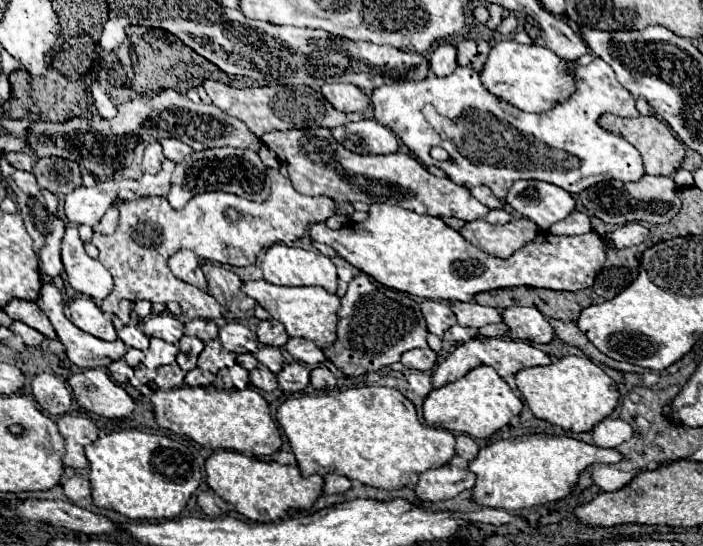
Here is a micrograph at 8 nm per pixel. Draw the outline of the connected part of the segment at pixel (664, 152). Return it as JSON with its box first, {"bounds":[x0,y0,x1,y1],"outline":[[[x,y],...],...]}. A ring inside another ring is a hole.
{"bounds":[600,115,686,175],"outline":[[[604,115],[604,117],[600,117],[600,125],[612,133],[622,135],[640,151],[640,155],[644,159],[644,169],[648,175],[672,175],[684,163],[684,157],[686,157],[684,145],[678,141],[678,137],[672,133],[672,129],[654,115],[646,115],[646,117],[640,115],[640,117],[632,117],[632,119]]]}

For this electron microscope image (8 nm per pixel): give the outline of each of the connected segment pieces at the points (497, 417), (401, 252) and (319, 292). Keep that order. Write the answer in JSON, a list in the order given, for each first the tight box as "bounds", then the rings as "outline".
[{"bounds":[424,365,524,439],"outline":[[[480,365],[466,373],[462,379],[430,391],[424,401],[424,421],[436,429],[488,439],[504,425],[508,425],[512,417],[520,415],[522,407],[524,405],[520,397],[510,389],[510,385],[492,367]]]},{"bounds":[310,203,604,301],"outline":[[[386,203],[370,205],[370,217],[362,223],[344,225],[340,229],[330,229],[326,223],[314,223],[310,227],[312,239],[330,245],[340,257],[344,257],[350,265],[364,271],[366,275],[374,277],[378,283],[398,289],[416,297],[436,299],[436,301],[472,301],[480,291],[492,291],[502,287],[544,287],[544,289],[558,289],[558,291],[580,291],[594,285],[596,273],[604,265],[604,243],[600,241],[596,231],[576,237],[554,237],[550,233],[540,233],[532,243],[518,249],[510,259],[498,259],[482,249],[468,243],[458,231],[448,227],[440,217],[432,215],[418,215],[410,209]]]},{"bounds":[242,279,340,349],"outline":[[[264,279],[246,281],[242,285],[242,291],[252,299],[256,299],[274,319],[282,321],[290,337],[310,339],[320,349],[328,349],[336,341],[336,325],[340,319],[338,317],[340,297],[336,297],[334,293],[328,293],[326,289],[320,289],[320,287],[278,287]]]}]

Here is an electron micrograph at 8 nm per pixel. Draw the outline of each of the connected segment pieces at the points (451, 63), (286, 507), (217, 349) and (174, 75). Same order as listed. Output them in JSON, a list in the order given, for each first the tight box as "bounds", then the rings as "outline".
[{"bounds":[430,43,458,77],"outline":[[[444,43],[444,45],[440,45],[432,53],[432,57],[430,57],[430,69],[438,77],[446,77],[446,75],[450,75],[458,67],[456,59],[458,59],[458,49],[454,45],[450,45],[450,43]]]},{"bounds":[206,451,324,523],"outline":[[[216,451],[206,459],[208,485],[228,503],[236,507],[250,521],[272,523],[280,521],[288,511],[310,511],[314,501],[324,493],[324,479],[320,475],[302,477],[298,467],[280,465],[276,461],[260,461],[238,451]]]},{"bounds":[198,339,236,373],"outline":[[[218,339],[206,341],[204,343],[204,351],[198,357],[198,367],[210,371],[210,373],[218,373],[220,369],[230,368],[236,365],[236,355],[226,351]]]},{"bounds":[126,27,264,93],"outline":[[[126,27],[126,35],[134,47],[136,65],[134,65],[134,81],[132,89],[136,93],[148,93],[148,91],[162,91],[162,89],[176,89],[180,93],[186,93],[192,87],[202,85],[206,79],[214,79],[220,83],[230,83],[234,87],[258,87],[264,85],[264,81],[254,79],[232,79],[224,71],[220,71],[216,65],[210,65],[204,57],[200,57],[196,51],[188,49],[182,41],[178,41],[174,35],[162,31],[162,29],[150,29],[150,27]]]}]

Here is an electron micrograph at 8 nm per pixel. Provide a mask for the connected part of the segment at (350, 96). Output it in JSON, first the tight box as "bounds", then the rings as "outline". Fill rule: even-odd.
{"bounds":[322,85,370,113],"outline":[[[324,85],[322,89],[322,95],[330,101],[330,105],[336,109],[336,111],[342,111],[342,113],[350,113],[350,111],[366,111],[370,101],[366,97],[366,93],[354,85]]]}

